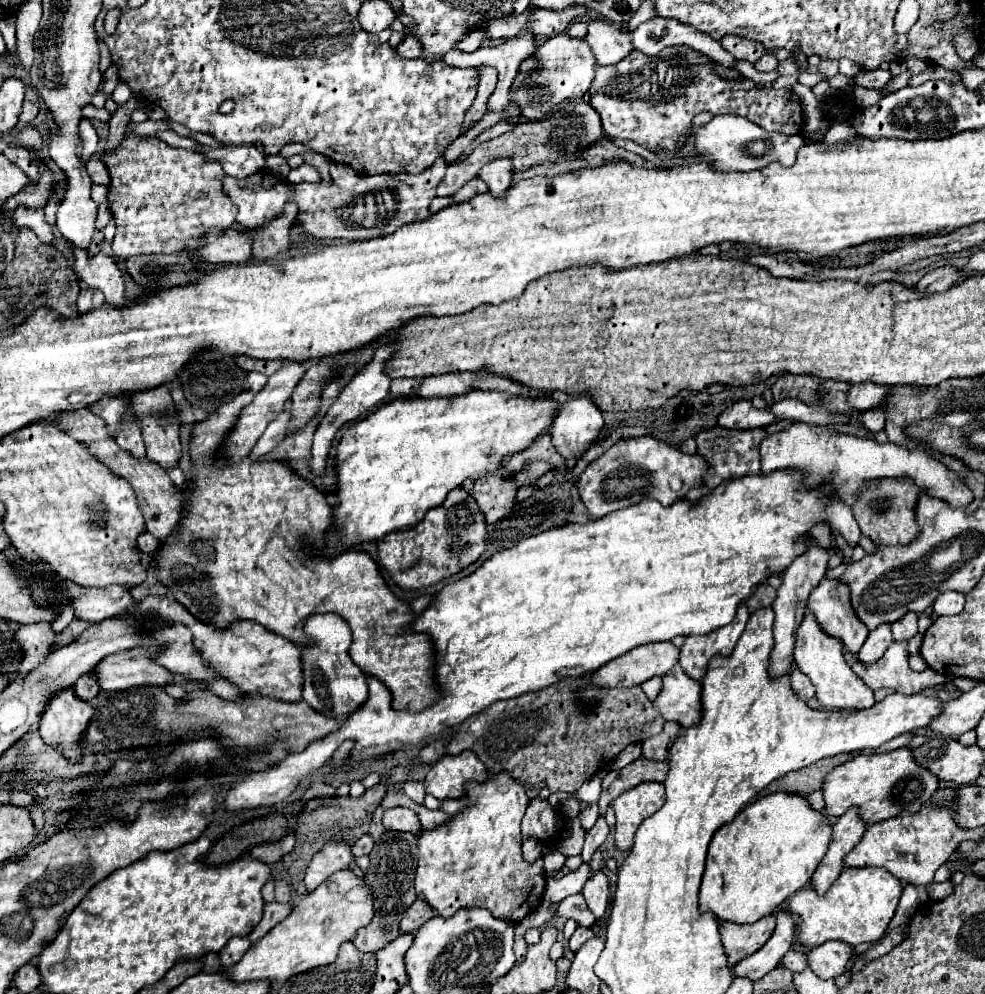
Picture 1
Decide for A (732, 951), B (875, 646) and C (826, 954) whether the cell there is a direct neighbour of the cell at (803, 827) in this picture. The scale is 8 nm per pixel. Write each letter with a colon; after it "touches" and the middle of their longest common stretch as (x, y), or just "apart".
A: touches (746, 923)
B: apart
C: apart

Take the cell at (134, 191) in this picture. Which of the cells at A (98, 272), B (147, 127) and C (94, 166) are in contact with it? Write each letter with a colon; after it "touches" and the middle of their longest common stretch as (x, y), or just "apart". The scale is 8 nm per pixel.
A: touches (114, 257)
B: touches (135, 135)
C: touches (107, 171)

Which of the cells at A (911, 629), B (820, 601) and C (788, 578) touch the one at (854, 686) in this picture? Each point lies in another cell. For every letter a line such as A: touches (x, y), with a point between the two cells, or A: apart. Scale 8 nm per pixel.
A: apart
B: touches (824, 631)
C: touches (796, 639)

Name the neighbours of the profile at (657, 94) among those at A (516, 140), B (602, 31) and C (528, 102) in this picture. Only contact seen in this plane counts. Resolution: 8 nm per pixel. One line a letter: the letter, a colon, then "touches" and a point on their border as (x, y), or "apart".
A: touches (599, 117)
B: touches (615, 63)
C: touches (593, 78)

